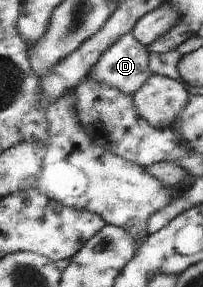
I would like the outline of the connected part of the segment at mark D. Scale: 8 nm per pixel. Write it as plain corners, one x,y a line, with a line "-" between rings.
128,32
103,51
87,78
134,95
152,75
148,58
146,47

